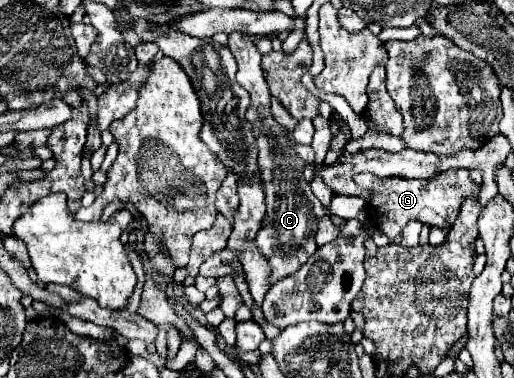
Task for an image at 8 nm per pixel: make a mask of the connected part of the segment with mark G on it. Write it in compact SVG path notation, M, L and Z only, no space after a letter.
M456 169L450 173L440 173L440 177L434 177L430 181L420 179L400 179L400 177L382 178L384 187L382 193L374 193L370 201L372 209L372 221L380 231L384 231L392 243L400 241L400 231L408 221L420 221L430 227L452 227L456 221L464 197L476 197L478 185L470 179L466 169Z

